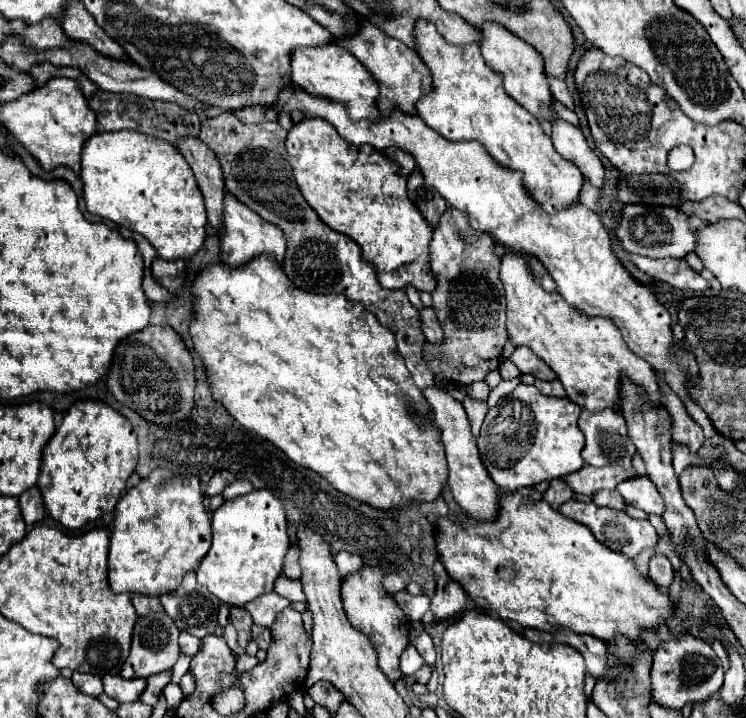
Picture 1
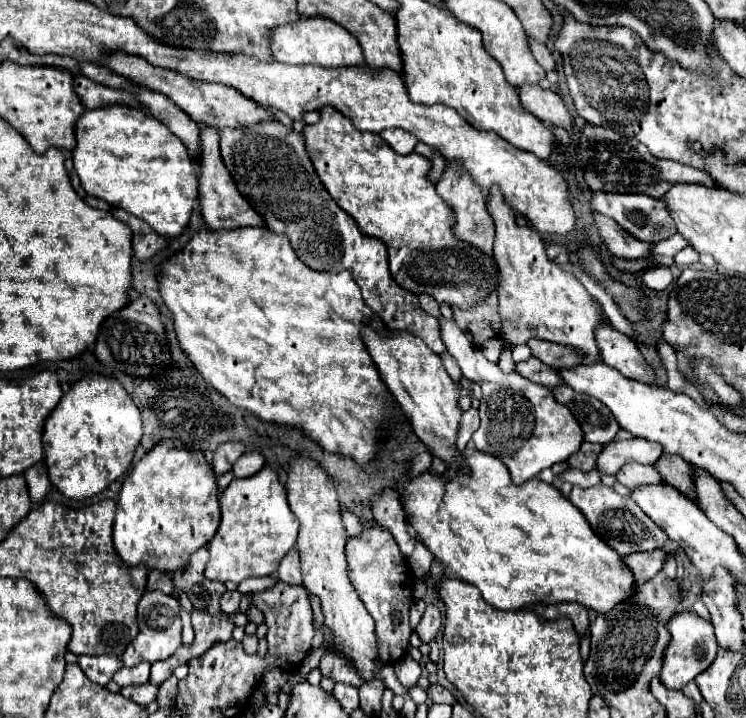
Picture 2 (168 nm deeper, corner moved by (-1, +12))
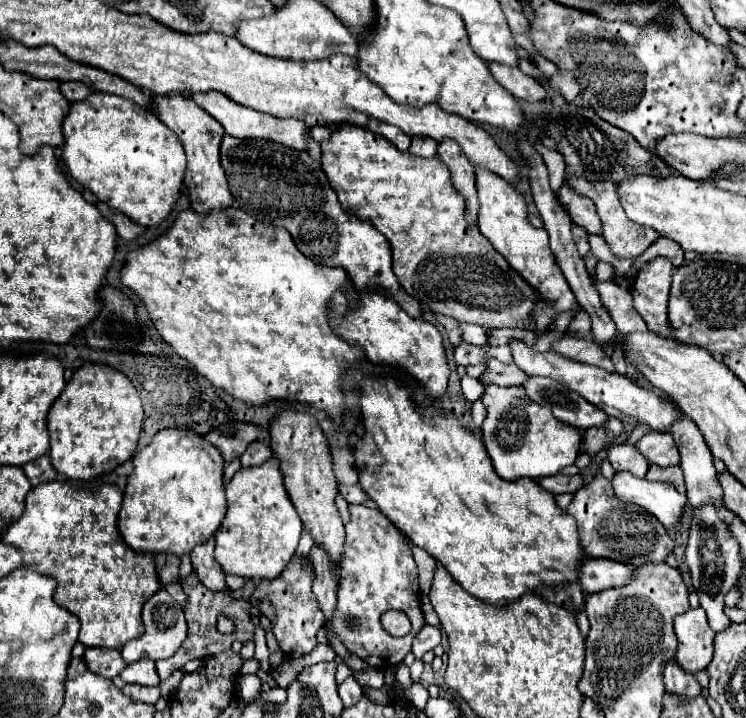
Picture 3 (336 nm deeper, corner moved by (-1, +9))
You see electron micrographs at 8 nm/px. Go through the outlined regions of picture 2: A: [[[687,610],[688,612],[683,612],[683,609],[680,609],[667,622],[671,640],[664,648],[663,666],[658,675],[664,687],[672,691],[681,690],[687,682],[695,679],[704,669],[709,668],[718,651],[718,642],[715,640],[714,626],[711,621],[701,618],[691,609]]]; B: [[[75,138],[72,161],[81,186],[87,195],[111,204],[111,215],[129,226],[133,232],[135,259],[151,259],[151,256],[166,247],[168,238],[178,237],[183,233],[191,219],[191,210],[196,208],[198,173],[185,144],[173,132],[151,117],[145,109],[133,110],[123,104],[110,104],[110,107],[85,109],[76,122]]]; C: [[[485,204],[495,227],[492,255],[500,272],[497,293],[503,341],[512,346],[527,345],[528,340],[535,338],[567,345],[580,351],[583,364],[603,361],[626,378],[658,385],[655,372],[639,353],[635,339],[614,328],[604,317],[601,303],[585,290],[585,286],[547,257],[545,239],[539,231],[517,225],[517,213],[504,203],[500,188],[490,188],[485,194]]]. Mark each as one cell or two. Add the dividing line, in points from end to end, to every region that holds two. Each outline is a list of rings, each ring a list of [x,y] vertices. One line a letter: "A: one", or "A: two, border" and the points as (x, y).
A: one
B: two, border (113, 207), (120, 207), (140, 217), (161, 236), (167, 238)
C: two, border (603, 316), (594, 330), (594, 340), (602, 360)

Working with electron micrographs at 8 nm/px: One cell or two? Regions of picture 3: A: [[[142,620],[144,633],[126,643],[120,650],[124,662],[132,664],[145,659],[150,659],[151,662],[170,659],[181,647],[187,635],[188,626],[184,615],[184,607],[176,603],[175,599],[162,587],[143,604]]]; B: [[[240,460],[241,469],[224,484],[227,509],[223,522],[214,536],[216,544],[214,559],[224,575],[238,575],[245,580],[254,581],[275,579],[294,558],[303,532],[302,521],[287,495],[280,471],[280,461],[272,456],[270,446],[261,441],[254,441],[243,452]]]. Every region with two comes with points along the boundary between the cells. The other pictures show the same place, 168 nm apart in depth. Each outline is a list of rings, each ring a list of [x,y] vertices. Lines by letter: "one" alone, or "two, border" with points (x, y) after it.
A: one
B: two, border (272, 456), (256, 466), (241, 468)

